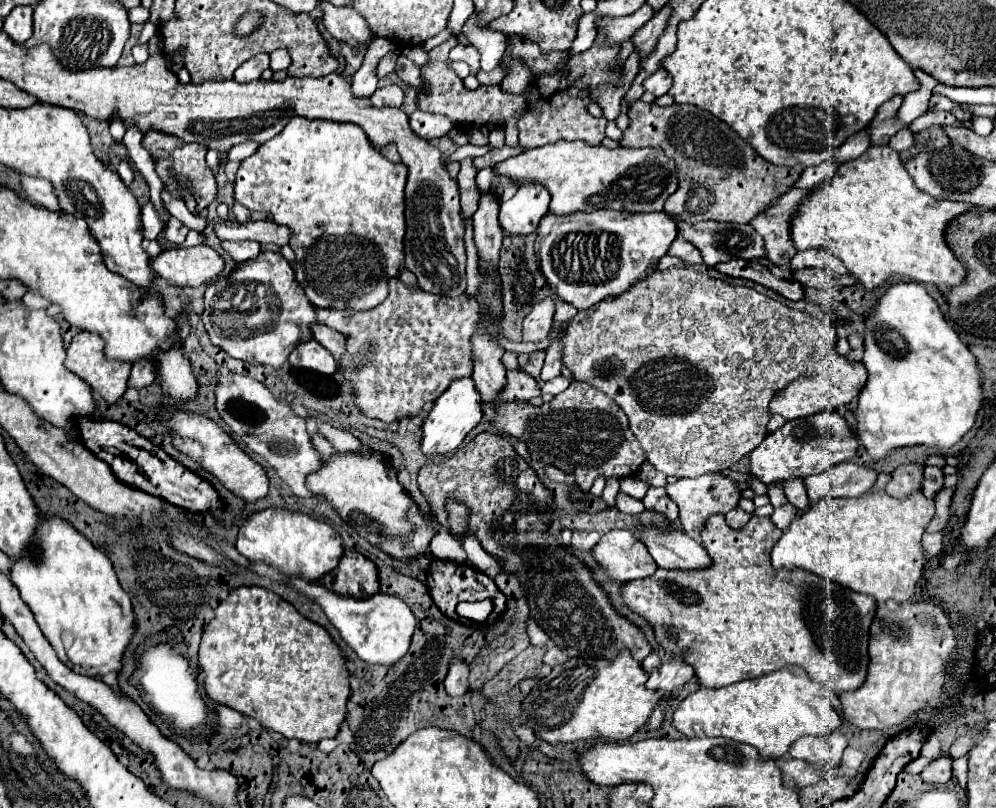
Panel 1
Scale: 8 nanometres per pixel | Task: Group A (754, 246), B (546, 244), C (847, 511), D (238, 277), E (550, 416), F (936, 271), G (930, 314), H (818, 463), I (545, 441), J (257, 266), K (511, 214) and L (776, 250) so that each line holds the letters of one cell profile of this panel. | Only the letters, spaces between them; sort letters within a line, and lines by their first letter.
A
B
C
D J
E I
F
G
H
K
L

